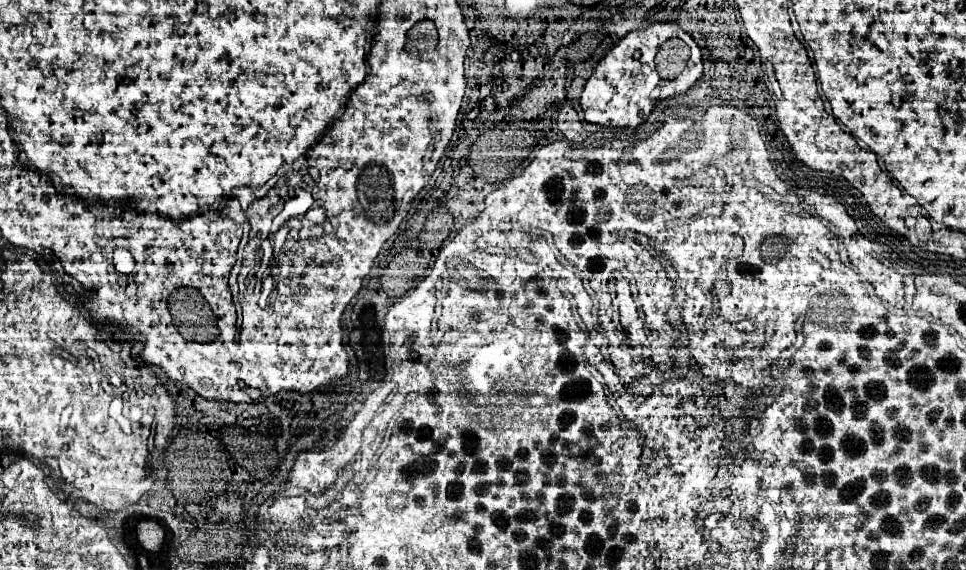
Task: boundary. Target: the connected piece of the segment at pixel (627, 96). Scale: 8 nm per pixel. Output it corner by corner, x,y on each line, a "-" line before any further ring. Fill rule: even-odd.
675,26
675,36
681,38
683,42
687,42
693,54
687,62
687,68
675,80
661,80
657,70
655,70
655,52
661,46
659,42
665,42
671,36
673,36
673,32
669,28
661,30
661,38
659,38
659,34
657,34
657,38
649,38
645,32
635,30
635,32
619,38
619,40
615,40
615,44
597,62
597,68
595,68
593,76
587,80
587,84
581,92
579,104
583,108
585,120
593,122
593,124
599,124
599,126
637,128
641,122
647,120
647,116
653,110
653,106
657,104
657,100
671,98
675,94
687,92
693,86
693,82
699,80
699,76
703,72
701,48
695,44
695,40
685,30
-
641,44
651,44
651,46
641,46

